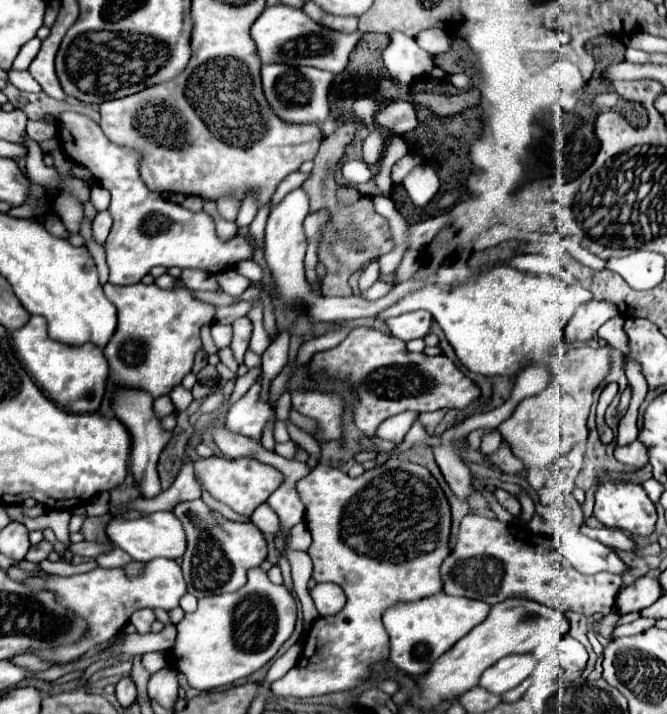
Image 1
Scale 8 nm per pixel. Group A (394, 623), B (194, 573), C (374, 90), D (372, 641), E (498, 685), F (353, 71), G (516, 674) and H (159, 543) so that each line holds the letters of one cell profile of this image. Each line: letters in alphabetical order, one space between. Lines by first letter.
A
B
C F
D
E G
H

